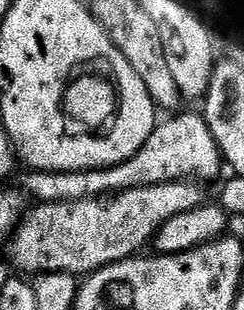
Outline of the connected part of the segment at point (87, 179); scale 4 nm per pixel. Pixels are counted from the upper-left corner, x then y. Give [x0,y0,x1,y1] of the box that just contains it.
[18,113,222,202]

